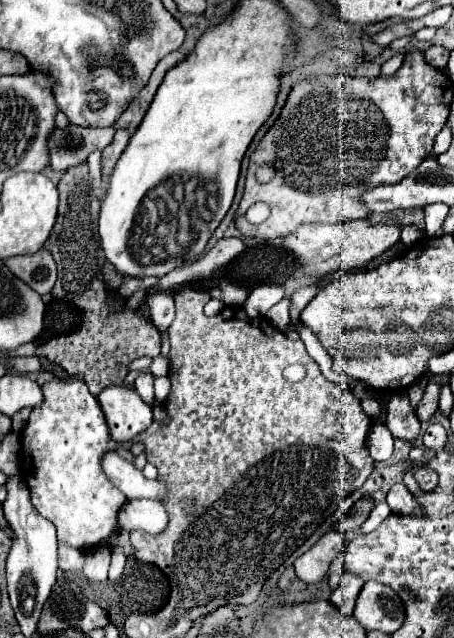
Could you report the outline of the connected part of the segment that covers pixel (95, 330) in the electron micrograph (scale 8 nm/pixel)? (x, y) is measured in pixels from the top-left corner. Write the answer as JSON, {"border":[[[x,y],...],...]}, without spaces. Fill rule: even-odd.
{"border":[[[88,163],[68,169],[58,183],[58,193],[58,219],[44,243],[58,265],[58,281],[52,289],[52,297],[68,301],[74,309],[82,311],[82,323],[78,331],[70,335],[56,335],[36,347],[36,355],[60,365],[68,375],[80,375],[90,387],[90,393],[98,395],[106,385],[122,385],[128,375],[128,365],[134,359],[160,355],[160,331],[146,315],[142,315],[140,309],[128,309],[126,301],[120,309],[114,309],[114,297],[102,277],[106,257],[98,237],[100,199],[92,191]]]}

